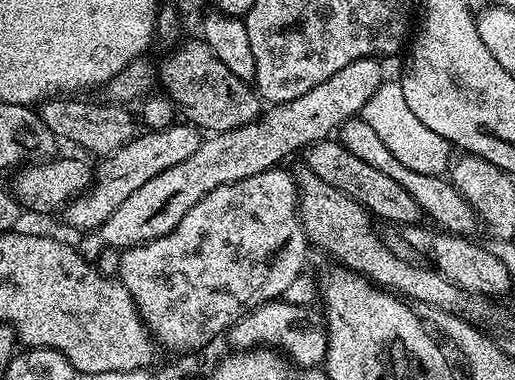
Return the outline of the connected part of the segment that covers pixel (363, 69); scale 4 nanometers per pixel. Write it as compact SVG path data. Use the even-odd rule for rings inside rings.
M363 57L344 67L338 75L326 79L326 83L318 83L314 91L306 91L306 95L300 95L285 105L272 105L269 113L267 110L249 125L201 140L198 151L194 151L190 159L184 159L178 167L162 171L162 175L154 175L150 183L142 183L142 187L138 187L138 191L134 191L134 195L130 195L130 199L110 215L110 219L85 232L78 244L80 256L95 262L105 250L123 251L136 245L147 245L174 231L174 227L182 223L186 211L190 211L190 207L207 193L264 173L267 169L275 169L283 157L299 154L318 141L329 140L340 126L363 114L370 95L384 84L386 74L380 64L377 58Z

